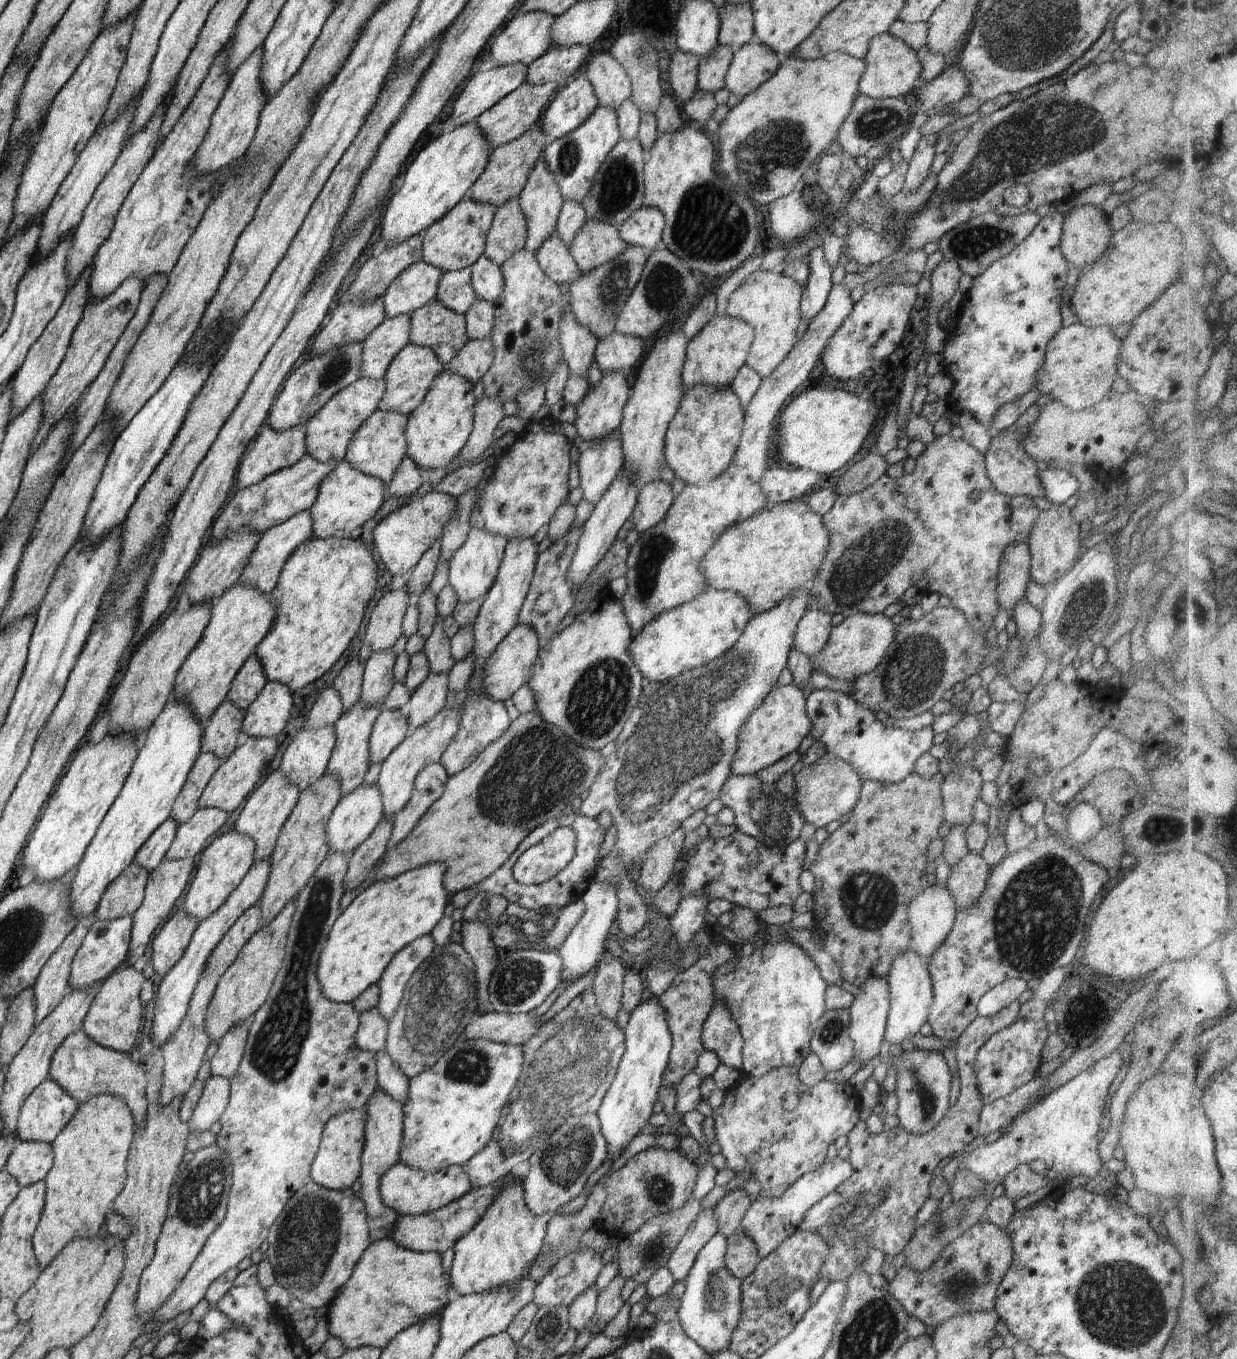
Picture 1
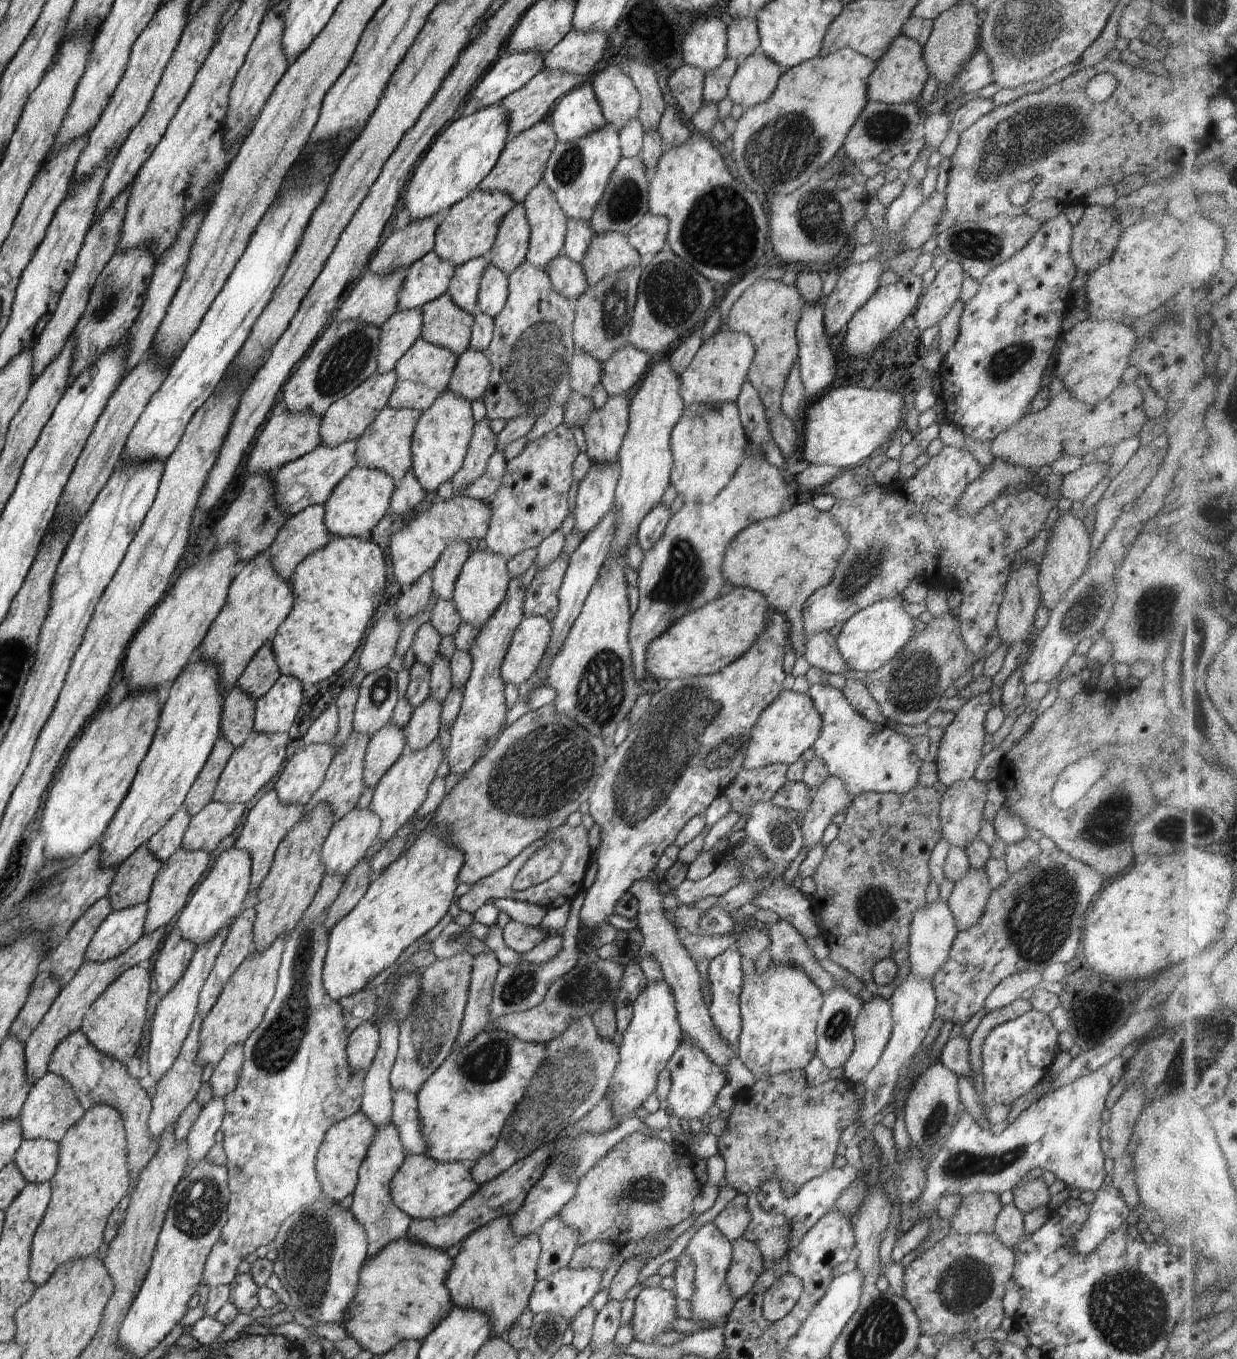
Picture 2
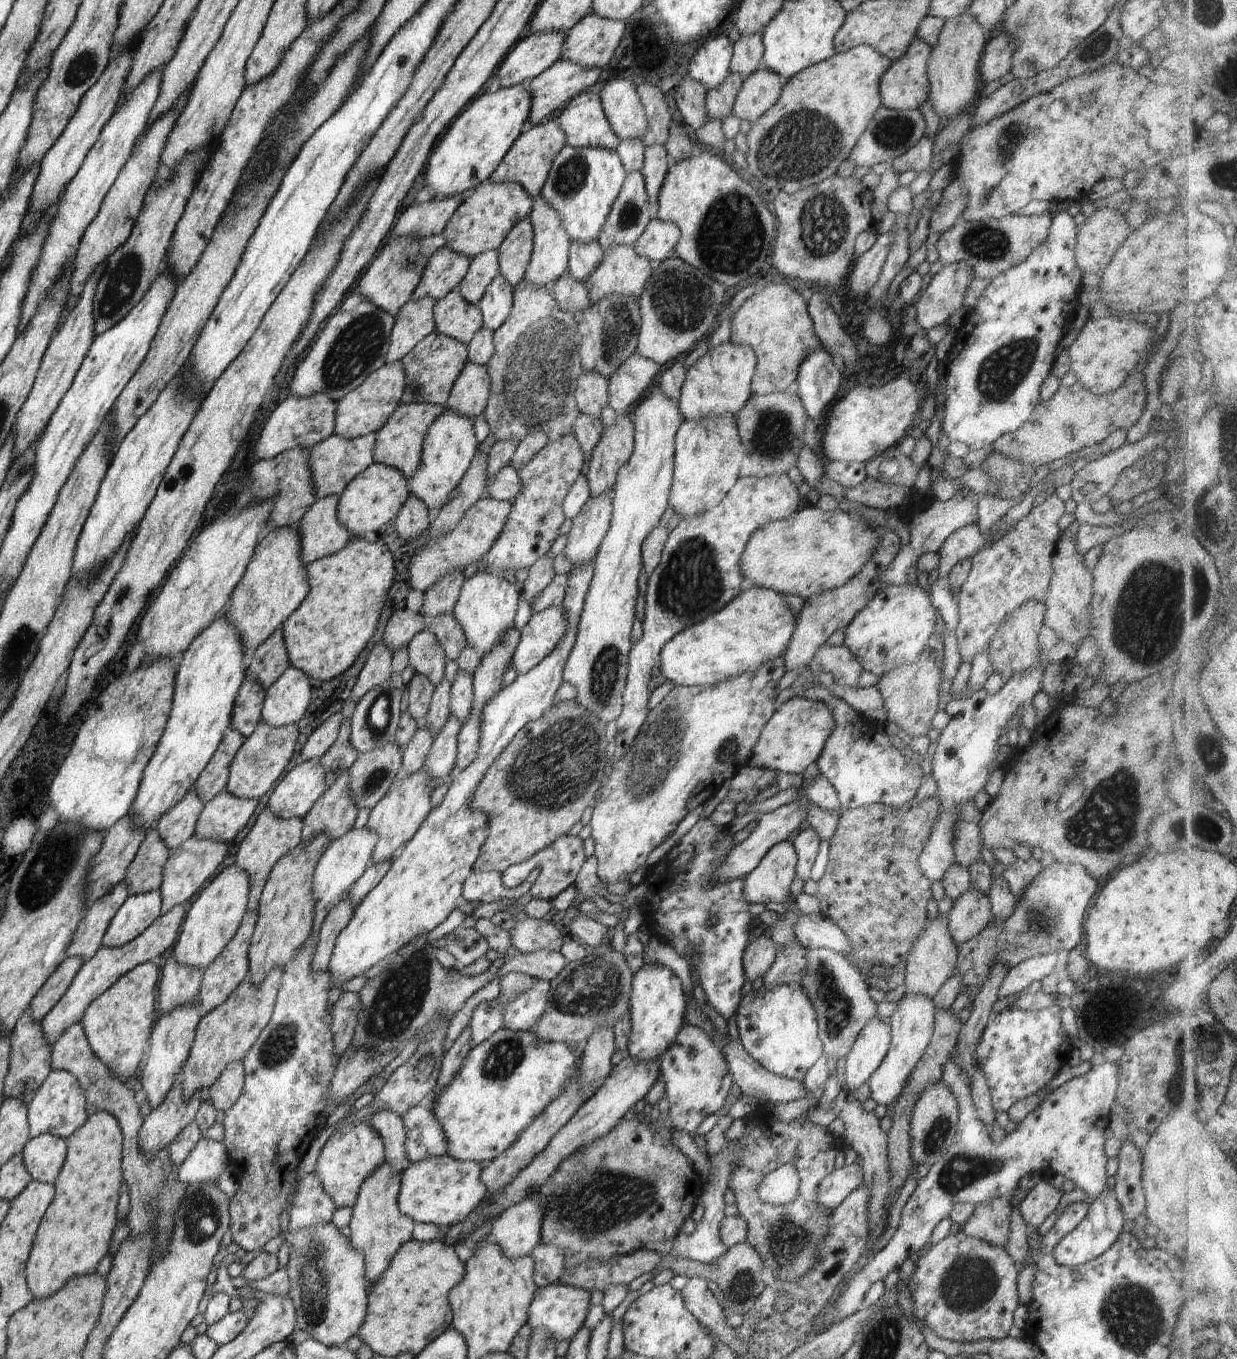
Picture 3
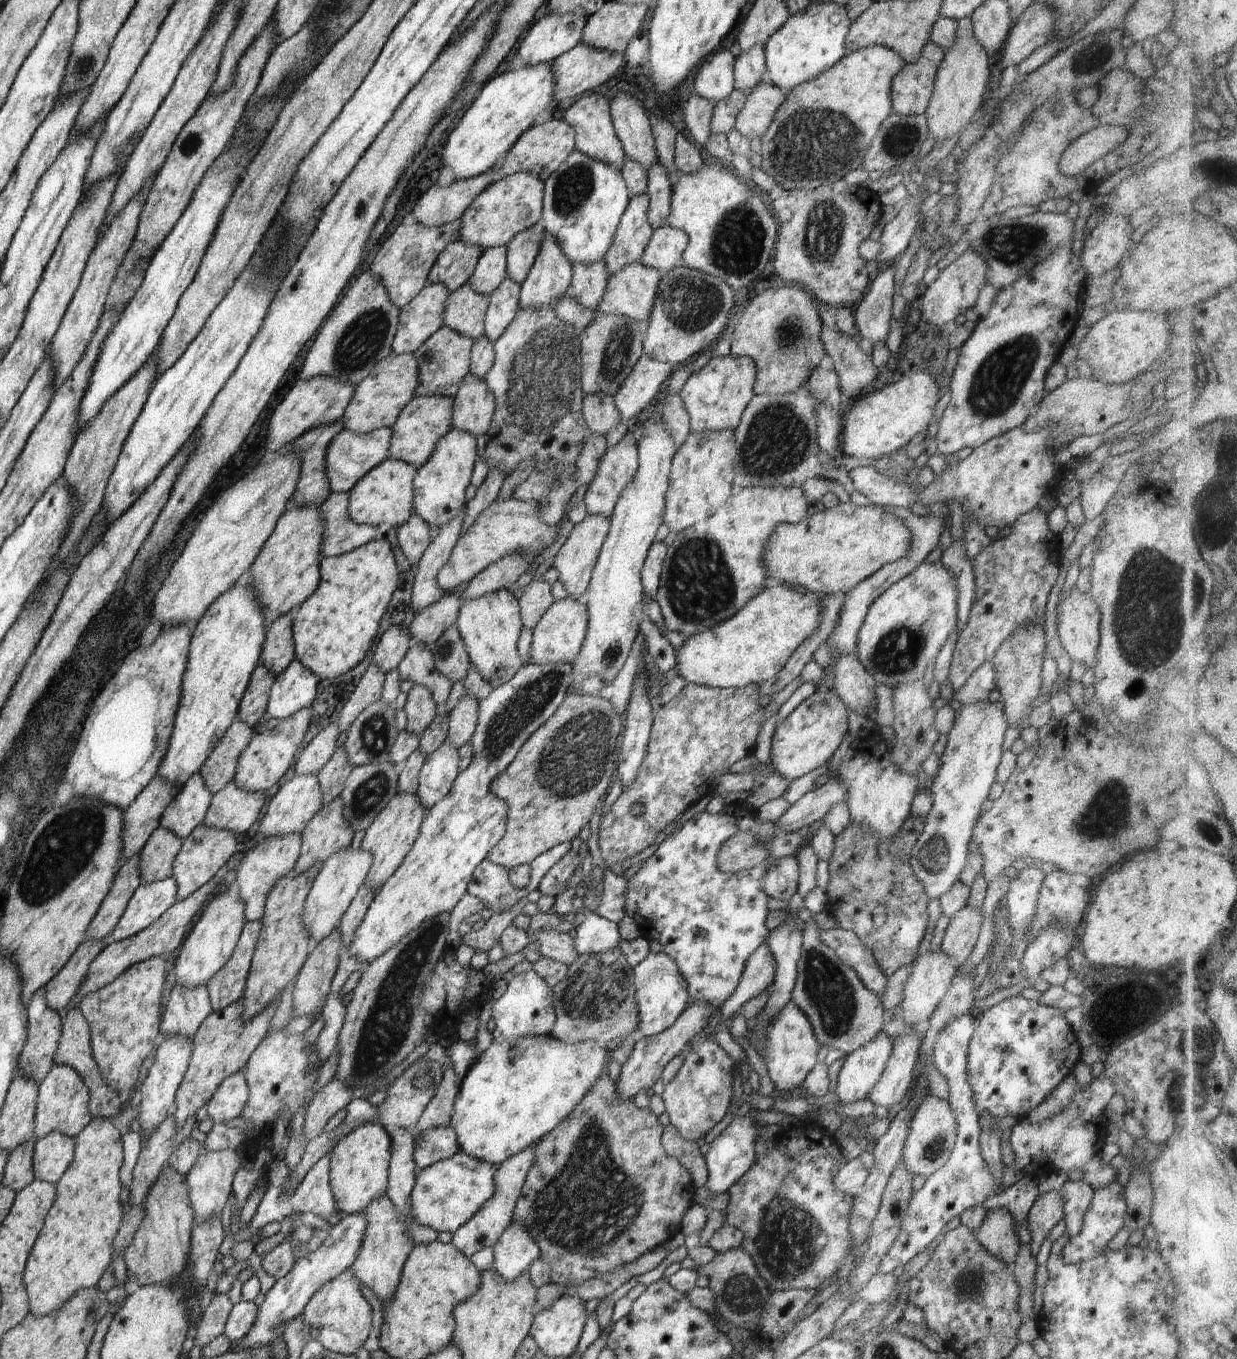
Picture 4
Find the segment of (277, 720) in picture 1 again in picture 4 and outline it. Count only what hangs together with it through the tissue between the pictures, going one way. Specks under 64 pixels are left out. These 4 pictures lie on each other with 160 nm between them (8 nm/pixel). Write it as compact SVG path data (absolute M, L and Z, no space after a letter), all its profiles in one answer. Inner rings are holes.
M294 659L272 685L266 715L285 719L302 709L310 709L322 678Z

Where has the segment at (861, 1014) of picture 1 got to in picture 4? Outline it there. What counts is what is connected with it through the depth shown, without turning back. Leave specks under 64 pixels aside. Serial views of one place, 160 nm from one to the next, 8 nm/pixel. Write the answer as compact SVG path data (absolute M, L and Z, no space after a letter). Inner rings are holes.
M880 1031L864 1046L845 1056L834 1089L841 1103L853 1103L868 1096L886 1068L893 1047L892 1039Z

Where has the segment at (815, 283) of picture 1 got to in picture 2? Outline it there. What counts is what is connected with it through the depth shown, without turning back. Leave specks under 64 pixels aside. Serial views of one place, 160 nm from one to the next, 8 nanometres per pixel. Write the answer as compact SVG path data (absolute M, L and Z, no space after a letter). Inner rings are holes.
M823 302L820 304L808 304L802 308L802 316L796 326L797 344L799 347L799 357L797 363L800 364L800 378L804 385L805 401L813 397L822 396L828 390L828 384L834 380L834 356L830 352L831 340L826 334L823 322Z

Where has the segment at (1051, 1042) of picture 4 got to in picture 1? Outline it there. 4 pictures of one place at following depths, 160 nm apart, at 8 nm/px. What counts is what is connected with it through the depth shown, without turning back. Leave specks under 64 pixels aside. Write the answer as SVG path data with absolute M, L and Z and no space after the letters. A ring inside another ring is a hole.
M1016 1019L991 1036L978 1050L974 1063L976 1084L984 1104L1005 1097L1034 1079L1041 1062L1041 1050L1048 1038L1047 1022Z

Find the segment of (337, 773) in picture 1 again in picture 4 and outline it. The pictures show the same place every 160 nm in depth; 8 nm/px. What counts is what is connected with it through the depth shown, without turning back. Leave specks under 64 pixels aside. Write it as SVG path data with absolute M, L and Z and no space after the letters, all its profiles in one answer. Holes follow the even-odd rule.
M340 796L323 804L300 833L301 853L291 874L305 873L312 865L322 864L331 854L350 847L354 833L344 818Z

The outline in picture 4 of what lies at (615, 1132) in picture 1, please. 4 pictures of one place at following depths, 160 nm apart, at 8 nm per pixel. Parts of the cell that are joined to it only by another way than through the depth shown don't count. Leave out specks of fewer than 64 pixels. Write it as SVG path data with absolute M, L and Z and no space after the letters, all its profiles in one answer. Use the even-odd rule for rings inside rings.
M648 953L634 968L635 972L635 999L637 1004L637 1015L639 1022L637 1024L636 1038L651 1037L660 1034L662 1031L669 1029L676 1019L686 1010L687 1004L691 999L688 992L688 983L681 975L678 965L666 953Z

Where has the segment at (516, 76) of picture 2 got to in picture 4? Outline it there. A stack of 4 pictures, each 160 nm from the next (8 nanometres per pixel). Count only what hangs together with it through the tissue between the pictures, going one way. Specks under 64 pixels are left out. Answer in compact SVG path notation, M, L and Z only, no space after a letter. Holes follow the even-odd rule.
M582 11L546 14L530 26L524 42L520 44L518 56L528 67L552 62L581 42L587 18Z

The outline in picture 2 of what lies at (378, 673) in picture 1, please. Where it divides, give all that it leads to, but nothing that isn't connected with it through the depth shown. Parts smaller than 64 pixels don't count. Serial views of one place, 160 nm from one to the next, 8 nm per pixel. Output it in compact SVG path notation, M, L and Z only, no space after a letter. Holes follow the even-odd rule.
M386 666L366 673L359 686L353 730L370 738L385 724L392 722L392 711L398 699L396 672Z

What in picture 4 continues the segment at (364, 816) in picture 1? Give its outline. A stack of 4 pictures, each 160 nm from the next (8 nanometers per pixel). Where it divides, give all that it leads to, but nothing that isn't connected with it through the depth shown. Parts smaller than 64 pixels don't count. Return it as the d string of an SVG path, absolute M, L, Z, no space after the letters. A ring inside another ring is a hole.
M346 847L331 854L321 864L317 877L314 878L312 888L305 900L304 912L302 913L303 927L309 936L320 942L331 930L338 928L342 916L346 912L354 895L364 884L368 871L372 866L373 856L364 849Z

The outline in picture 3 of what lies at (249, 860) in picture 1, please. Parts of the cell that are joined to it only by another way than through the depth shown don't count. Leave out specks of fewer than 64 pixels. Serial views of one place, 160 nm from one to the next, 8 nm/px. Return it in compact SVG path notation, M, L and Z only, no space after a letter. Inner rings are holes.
M236 864L224 868L214 880L198 893L183 918L172 956L184 966L204 971L222 954L234 938L247 912L250 882Z

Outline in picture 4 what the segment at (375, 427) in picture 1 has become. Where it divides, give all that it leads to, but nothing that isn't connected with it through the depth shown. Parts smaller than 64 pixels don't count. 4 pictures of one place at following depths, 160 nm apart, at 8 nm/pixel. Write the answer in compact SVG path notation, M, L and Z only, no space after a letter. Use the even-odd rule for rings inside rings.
M440 395L413 396L412 400L406 404L398 415L396 422L390 427L393 434L388 459L412 463L412 466L417 469L426 464L434 452L439 438L452 429L453 404L454 399L452 397Z

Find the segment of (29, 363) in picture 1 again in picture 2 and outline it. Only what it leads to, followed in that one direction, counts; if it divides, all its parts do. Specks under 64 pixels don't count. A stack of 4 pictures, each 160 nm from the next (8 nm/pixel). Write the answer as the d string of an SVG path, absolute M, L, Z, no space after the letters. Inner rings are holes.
M131 186L126 187L104 211L98 222L92 223L90 230L86 233L83 245L81 246L73 273L70 275L64 290L62 291L60 300L58 301L56 310L38 337L35 345L31 348L33 356L32 378L33 382L42 374L42 371L62 352L66 342L73 334L73 330L80 320L82 313L88 304L89 294L96 279L100 278L99 274L104 270L106 263L116 254L119 234L121 232L121 224L126 212L126 205L131 193Z

